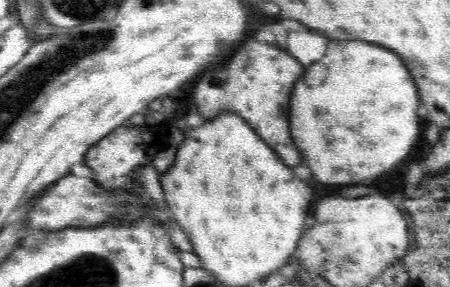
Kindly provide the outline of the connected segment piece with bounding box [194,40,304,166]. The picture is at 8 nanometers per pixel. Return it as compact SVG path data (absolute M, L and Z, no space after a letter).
M248 40L246 48L240 48L228 62L220 68L212 68L204 72L194 90L194 100L198 104L200 114L210 120L218 112L234 110L244 121L248 122L266 144L274 146L274 152L282 156L288 166L296 166L300 162L300 152L296 150L288 124L290 94L298 78L304 74L304 66L294 59L290 53L275 45L262 41Z

